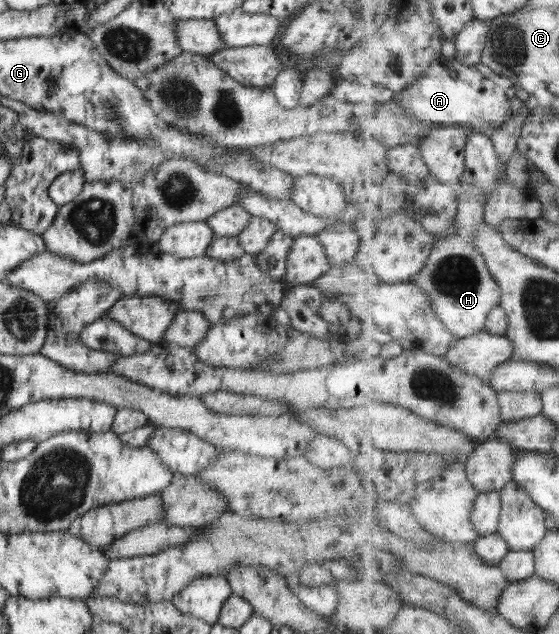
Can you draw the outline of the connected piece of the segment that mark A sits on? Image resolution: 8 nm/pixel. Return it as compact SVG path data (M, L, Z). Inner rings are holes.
M442 57L433 62L428 73L398 93L396 100L401 101L408 117L415 115L436 124L471 126L481 133L491 134L513 117L510 89L515 83L516 76L504 77L484 62L467 66L456 58Z

